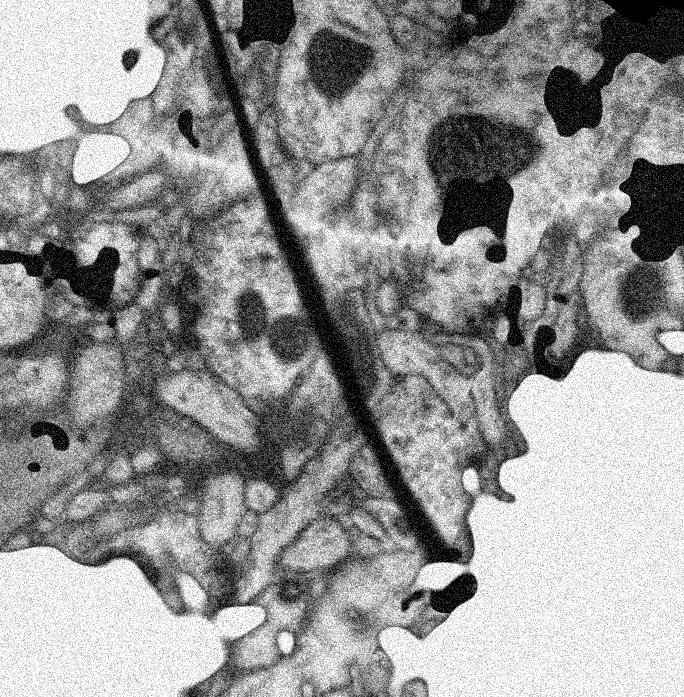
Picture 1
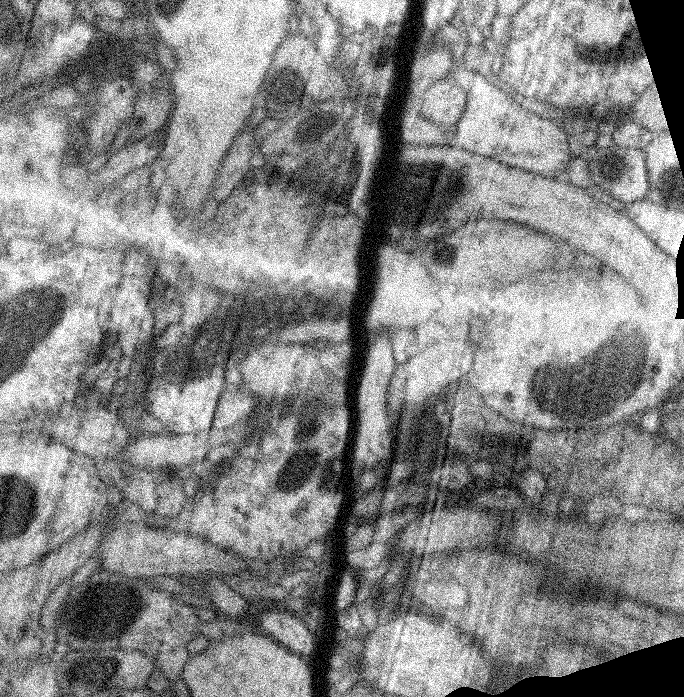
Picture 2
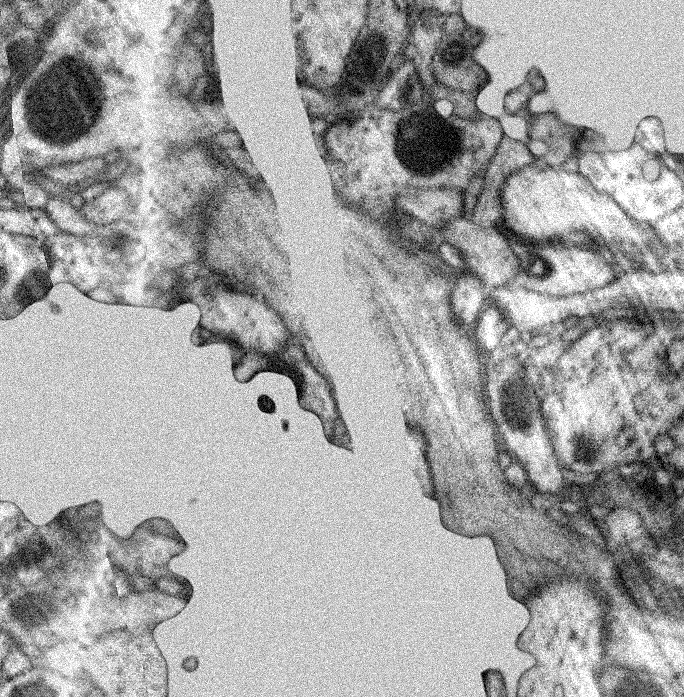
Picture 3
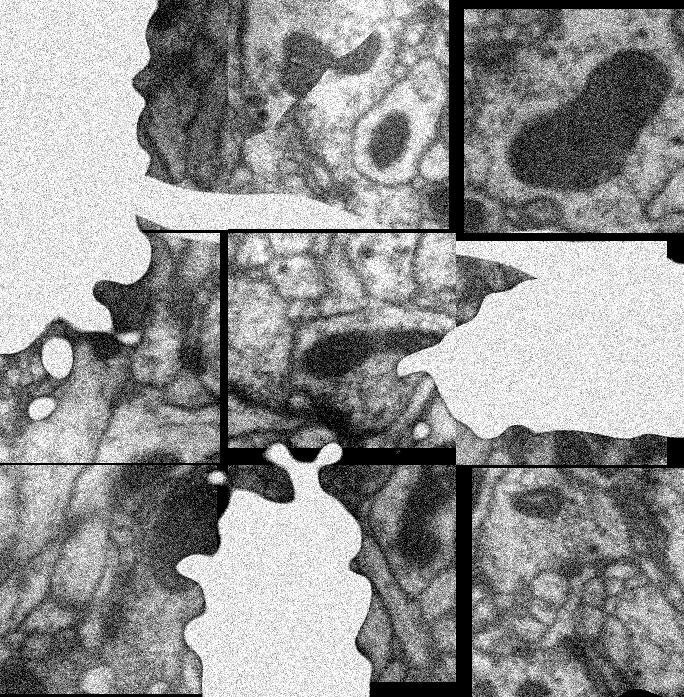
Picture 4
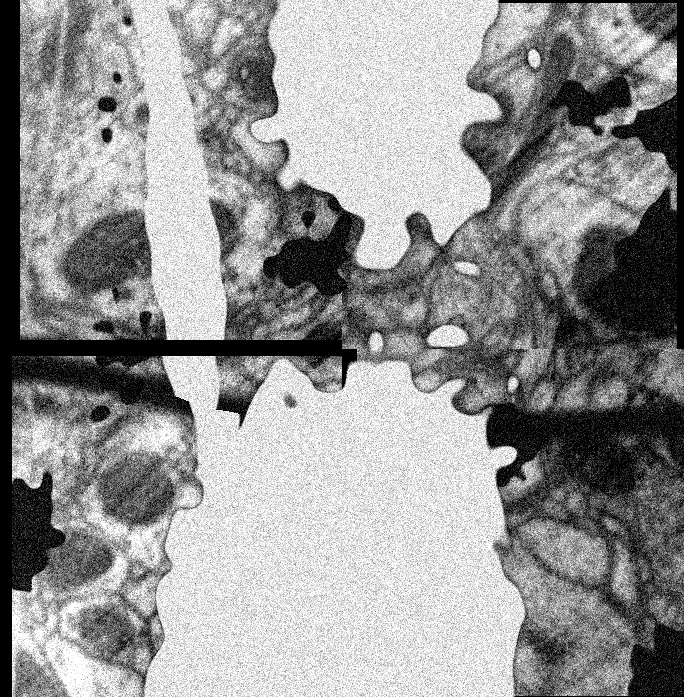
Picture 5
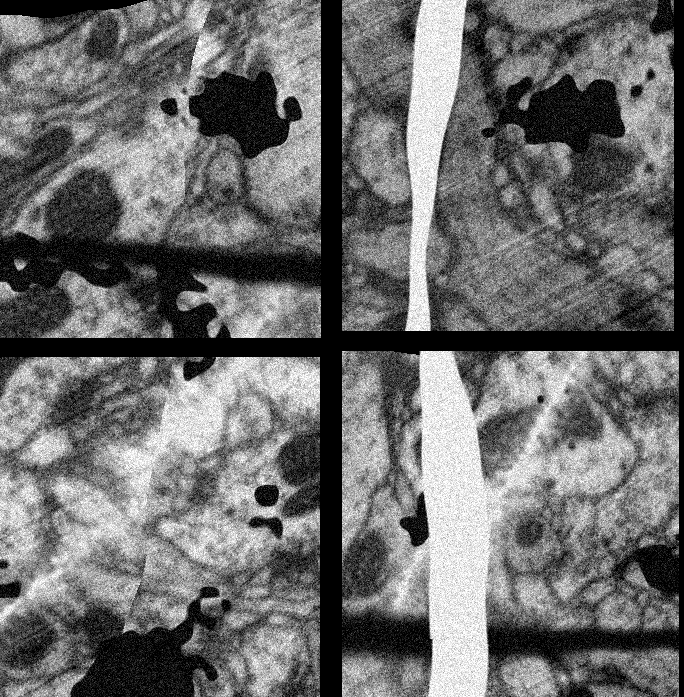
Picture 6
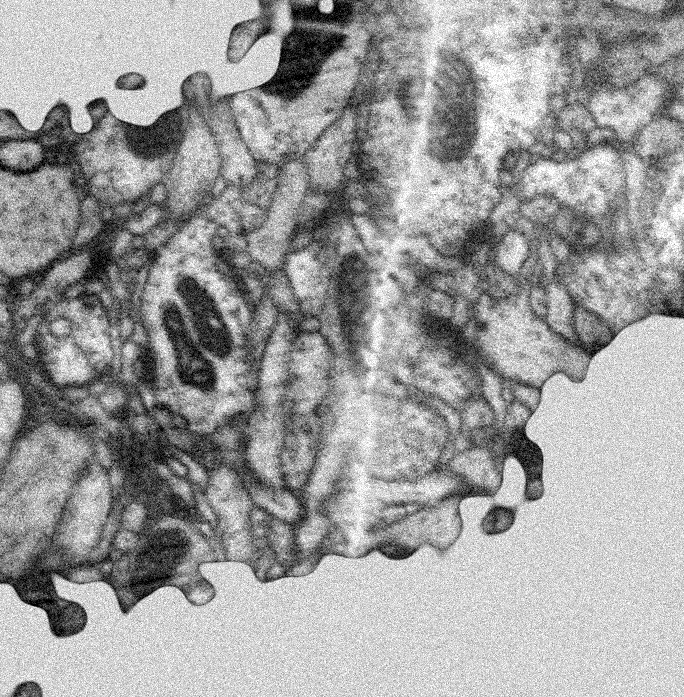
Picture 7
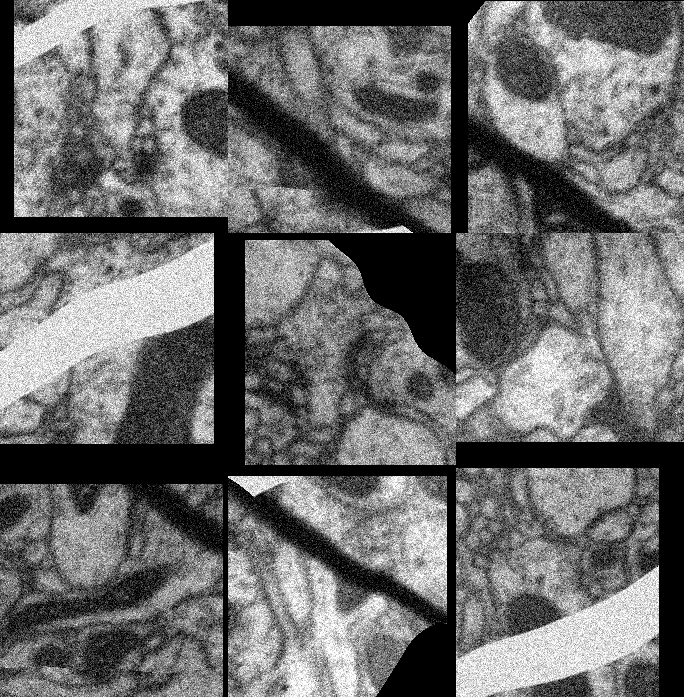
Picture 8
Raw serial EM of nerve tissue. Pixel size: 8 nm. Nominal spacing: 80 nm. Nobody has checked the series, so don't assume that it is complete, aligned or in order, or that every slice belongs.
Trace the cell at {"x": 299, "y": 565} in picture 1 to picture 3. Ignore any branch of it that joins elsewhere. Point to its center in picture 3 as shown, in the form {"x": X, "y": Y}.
{"x": 489, "y": 254}

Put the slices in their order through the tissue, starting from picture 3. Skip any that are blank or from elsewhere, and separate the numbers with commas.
3, 6, 1, 2, 7, 5, 8, 4

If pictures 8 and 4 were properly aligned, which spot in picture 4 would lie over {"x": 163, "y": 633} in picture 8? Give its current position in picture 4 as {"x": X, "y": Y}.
{"x": 444, "y": 296}

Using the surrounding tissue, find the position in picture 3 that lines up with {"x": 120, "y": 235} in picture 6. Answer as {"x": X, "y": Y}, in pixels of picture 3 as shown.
{"x": 101, "y": 123}

